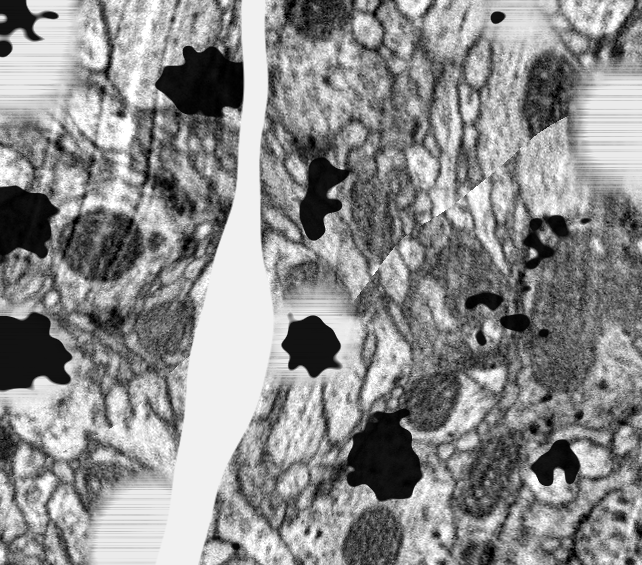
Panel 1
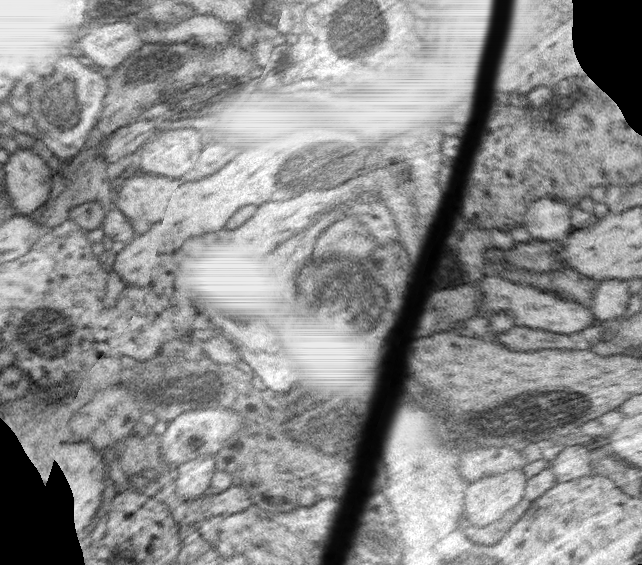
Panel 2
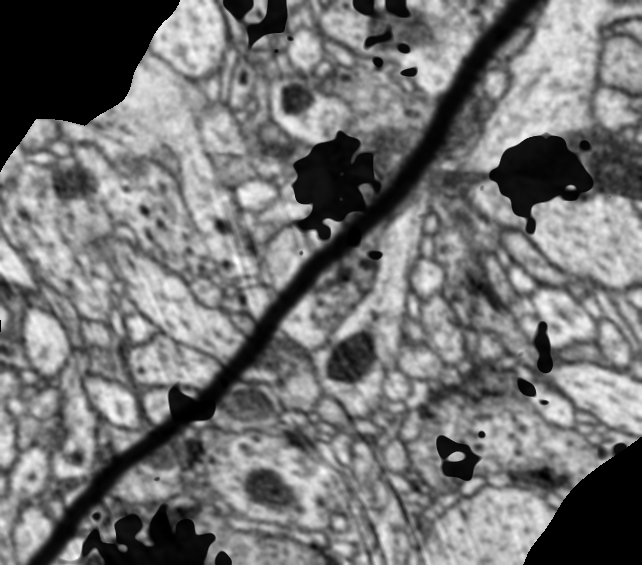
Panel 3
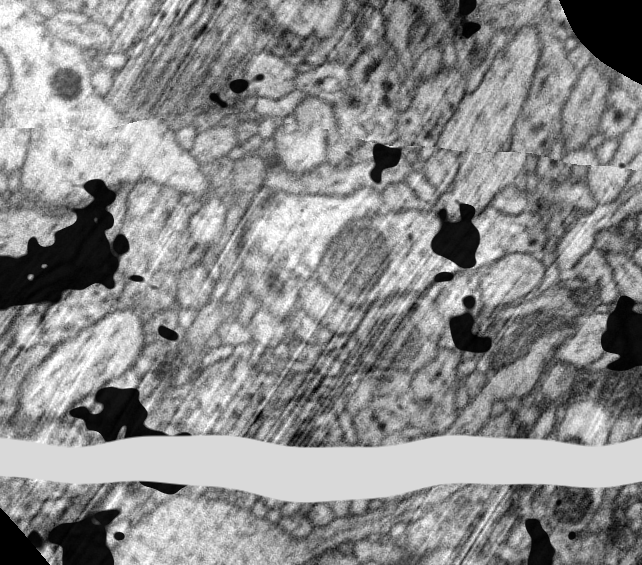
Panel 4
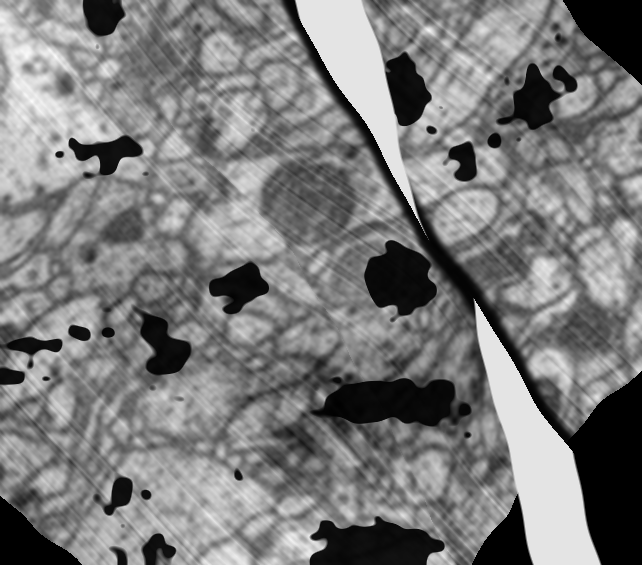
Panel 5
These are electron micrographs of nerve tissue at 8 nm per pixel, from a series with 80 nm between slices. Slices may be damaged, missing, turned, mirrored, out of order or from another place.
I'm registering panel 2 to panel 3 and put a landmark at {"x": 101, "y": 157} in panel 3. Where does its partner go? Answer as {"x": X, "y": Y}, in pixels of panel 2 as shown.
{"x": 60, "y": 366}

